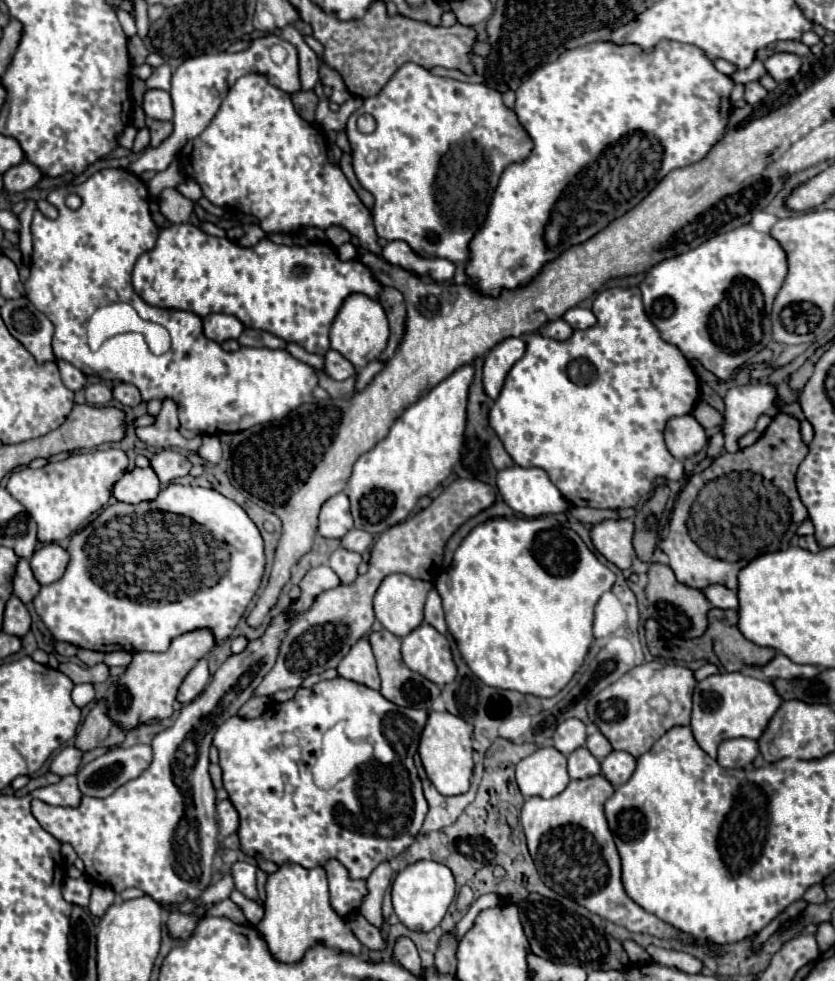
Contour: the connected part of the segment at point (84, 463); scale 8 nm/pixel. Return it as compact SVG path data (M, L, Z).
M95 450L95 452L85 452L85 454L72 453L69 458L65 458L61 462L47 464L43 468L32 469L26 468L26 466L16 468L9 476L7 492L27 508L31 518L35 518L37 528L39 528L39 540L41 542L57 542L57 540L71 536L75 530L79 530L83 526L83 522L89 520L89 516L93 516L107 504L115 482L125 474L125 470L127 470L127 454L123 450Z

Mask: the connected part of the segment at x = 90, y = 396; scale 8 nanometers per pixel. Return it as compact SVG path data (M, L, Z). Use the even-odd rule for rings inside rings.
M101 382L89 384L85 388L85 396L87 396L87 404L93 404L93 406L105 406L113 398L111 388L107 384L101 384Z

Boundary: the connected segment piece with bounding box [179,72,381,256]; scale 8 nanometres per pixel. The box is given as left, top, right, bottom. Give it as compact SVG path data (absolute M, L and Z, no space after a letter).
M249 72L233 84L219 112L203 130L203 134L187 142L187 146L179 152L179 164L185 176L193 178L201 186L203 196L211 204L219 208L233 208L235 204L237 210L259 218L261 228L269 234L279 232L287 234L309 226L321 230L327 230L329 226L341 226L351 236L359 238L361 248L365 252L381 256L381 246L377 244L371 210L359 200L357 192L347 182L345 174L341 172L339 166L335 166L329 160L327 152L329 152L327 138L317 126L309 124L295 112L291 94L269 84L265 74Z

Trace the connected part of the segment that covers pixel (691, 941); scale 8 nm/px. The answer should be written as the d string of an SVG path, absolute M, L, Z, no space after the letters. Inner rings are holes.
M599 774L585 780L571 780L561 794L549 800L533 796L524 801L521 824L527 836L529 854L543 884L561 896L573 898L589 912L627 928L629 932L641 932L663 940L677 938L683 942L683 946L699 944L697 938L645 912L627 896L621 882L621 858L603 814L603 804L611 794L613 786L605 776Z

